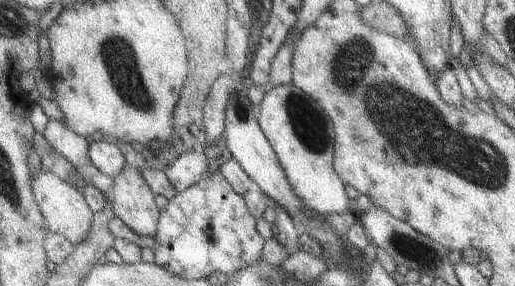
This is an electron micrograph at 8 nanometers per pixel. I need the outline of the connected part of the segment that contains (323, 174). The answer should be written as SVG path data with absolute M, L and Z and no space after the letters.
M292 83L269 87L260 103L258 123L283 168L295 196L317 218L349 208L349 197L335 172L333 123L316 100Z

